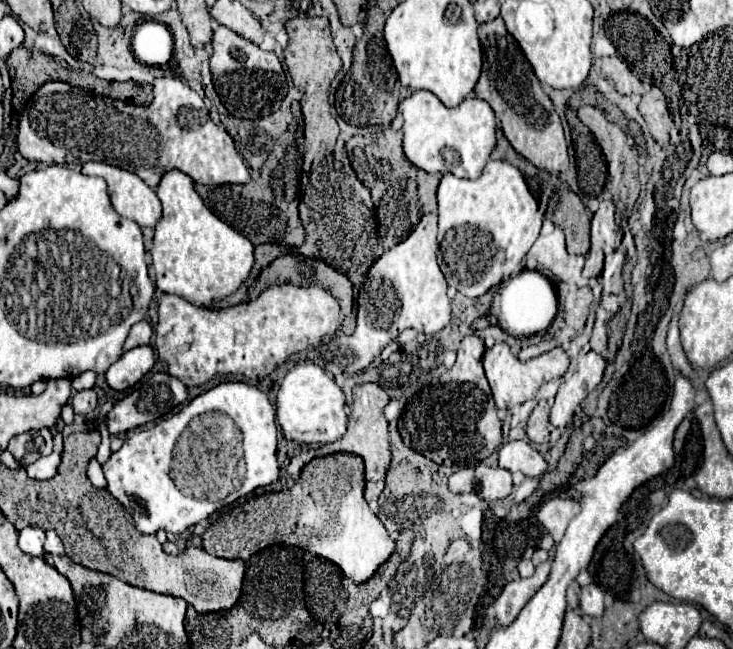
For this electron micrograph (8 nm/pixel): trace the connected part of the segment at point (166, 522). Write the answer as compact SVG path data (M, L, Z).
M235 381L235 383L221 383L205 391L203 395L191 399L181 409L181 413L169 419L161 418L153 427L137 431L131 437L127 437L123 447L109 457L103 471L107 479L107 491L127 511L131 511L135 525L141 533L157 533L159 529L181 533L189 525L207 519L219 507L233 503L235 499L251 493L257 487L277 481L279 465L275 459L275 451L277 451L275 407L269 403L269 397L257 387Z

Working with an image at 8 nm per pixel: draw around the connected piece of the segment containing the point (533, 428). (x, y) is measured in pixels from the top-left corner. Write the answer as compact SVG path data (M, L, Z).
M539 401L535 411L527 423L527 437L533 443L547 443L549 441L549 405L547 401Z

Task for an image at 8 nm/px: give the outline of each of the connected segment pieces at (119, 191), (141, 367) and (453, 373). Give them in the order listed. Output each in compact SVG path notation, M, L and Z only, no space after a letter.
M101 161L83 163L81 173L103 177L107 181L111 203L121 217L133 219L141 227L153 227L161 219L161 201L135 173Z
M149 345L125 351L121 355L121 359L107 369L107 373L105 373L107 383L115 391L129 389L143 375L147 375L151 371L153 363L155 363L155 355L153 355L153 349Z
M469 335L461 341L457 361L453 369L439 377L439 385L419 391L407 401L403 415L399 417L399 435L411 449L429 457L437 465L477 465L487 459L501 443L501 421L491 397L489 383L483 373L481 357L485 345L477 335Z

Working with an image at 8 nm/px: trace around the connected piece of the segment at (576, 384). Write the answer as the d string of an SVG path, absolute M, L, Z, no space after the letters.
M595 351L577 357L575 371L563 379L555 397L555 405L551 407L553 427L563 429L571 421L577 405L601 383L605 365L605 359Z

